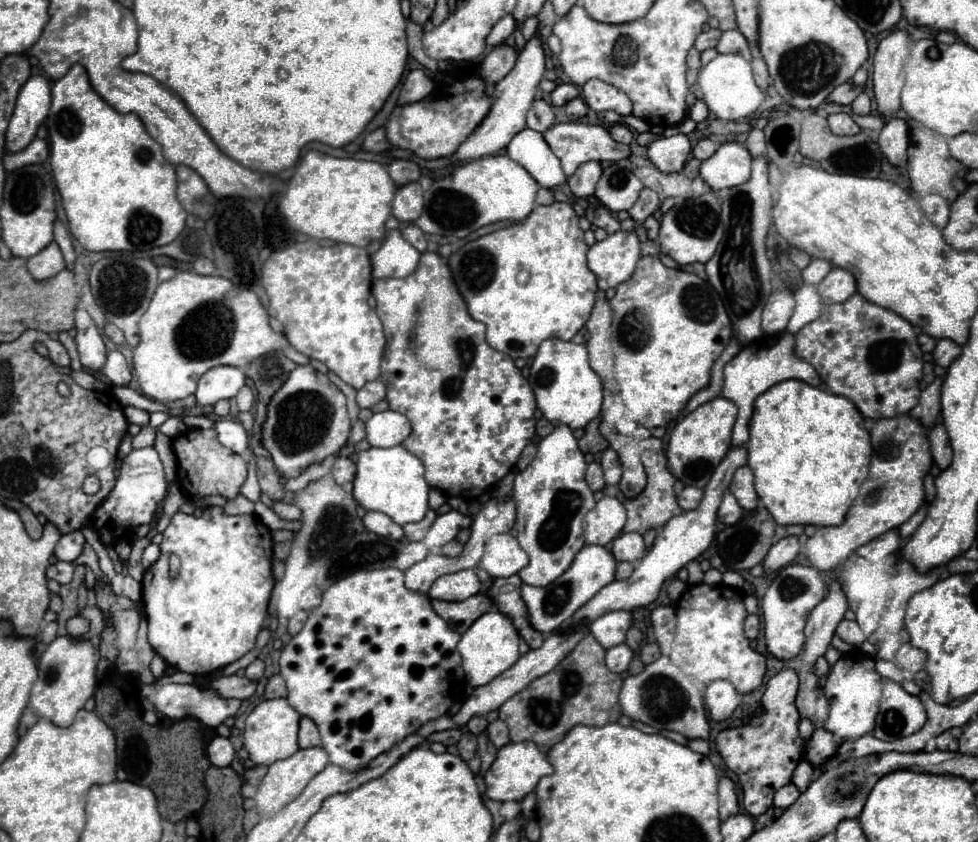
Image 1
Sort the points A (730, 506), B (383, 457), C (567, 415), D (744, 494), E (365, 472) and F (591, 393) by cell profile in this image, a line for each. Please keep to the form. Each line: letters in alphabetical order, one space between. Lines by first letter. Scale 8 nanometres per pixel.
A
B E
C F
D

